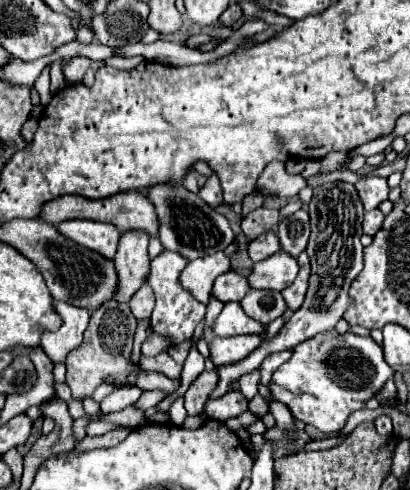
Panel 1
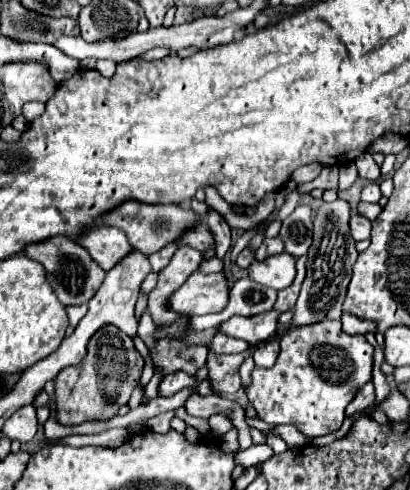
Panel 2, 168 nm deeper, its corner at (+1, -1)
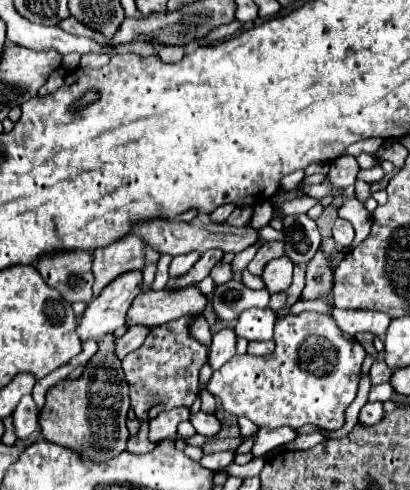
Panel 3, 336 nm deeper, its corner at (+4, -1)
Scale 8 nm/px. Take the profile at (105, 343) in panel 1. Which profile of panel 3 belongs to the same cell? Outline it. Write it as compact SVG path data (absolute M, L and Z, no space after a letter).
M104 335L104 339L98 343L100 349L98 353L90 359L90 363L86 365L84 373L80 375L80 379L74 381L60 381L54 387L48 389L46 393L46 403L40 411L40 431L44 435L46 441L54 443L54 445L62 445L68 447L72 451L76 451L80 457L90 459L94 463L106 463L114 457L114 437L110 439L102 439L98 443L98 435L114 435L114 417L126 417L128 413L128 385L124 381L124 371L120 365L120 359L116 359L114 355L114 335Z

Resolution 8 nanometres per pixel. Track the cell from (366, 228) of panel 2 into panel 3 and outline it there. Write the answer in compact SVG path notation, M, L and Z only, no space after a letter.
M336 219L334 227L332 227L332 237L338 247L348 247L354 239L354 229L346 219Z

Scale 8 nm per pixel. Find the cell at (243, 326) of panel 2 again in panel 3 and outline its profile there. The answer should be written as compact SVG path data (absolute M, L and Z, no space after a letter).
M246 309L234 331L236 335L248 339L248 341L266 341L272 339L272 327L276 323L276 313L272 309Z

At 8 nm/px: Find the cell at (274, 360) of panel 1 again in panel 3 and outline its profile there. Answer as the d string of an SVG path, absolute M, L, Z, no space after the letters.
M250 341L248 353L250 355L268 355L274 349L274 341Z

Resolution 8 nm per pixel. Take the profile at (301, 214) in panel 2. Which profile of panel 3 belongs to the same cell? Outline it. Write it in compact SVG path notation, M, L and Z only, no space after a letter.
M308 215L284 217L284 243L286 255L296 265L306 265L320 245L320 233L316 223Z

